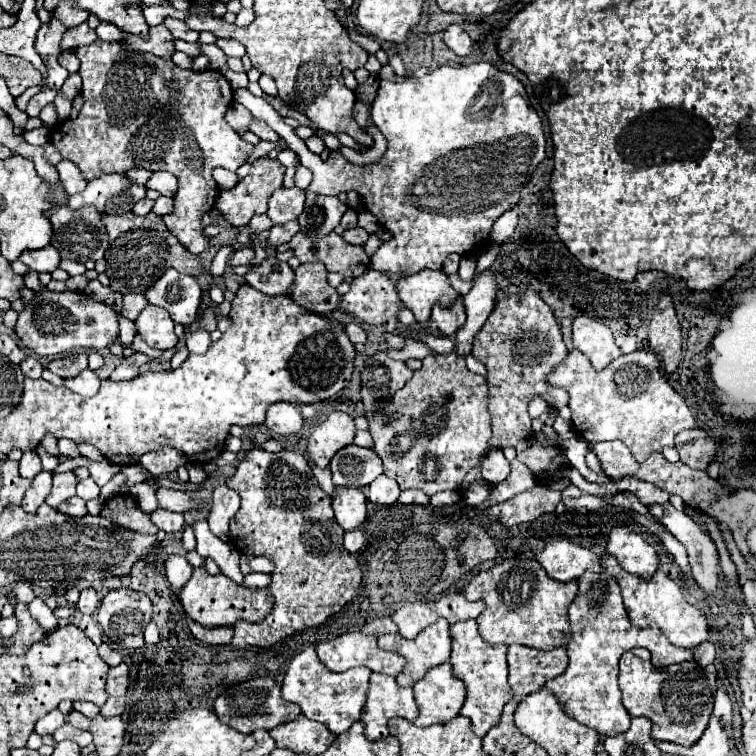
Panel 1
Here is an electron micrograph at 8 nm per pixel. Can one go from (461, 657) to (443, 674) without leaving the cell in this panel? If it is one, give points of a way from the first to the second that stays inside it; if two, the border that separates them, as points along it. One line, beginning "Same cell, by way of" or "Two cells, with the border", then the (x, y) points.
Two cells, with the border (449, 662), (454, 668), (457, 678), (464, 681), (466, 688), (466, 698), (459, 714)

